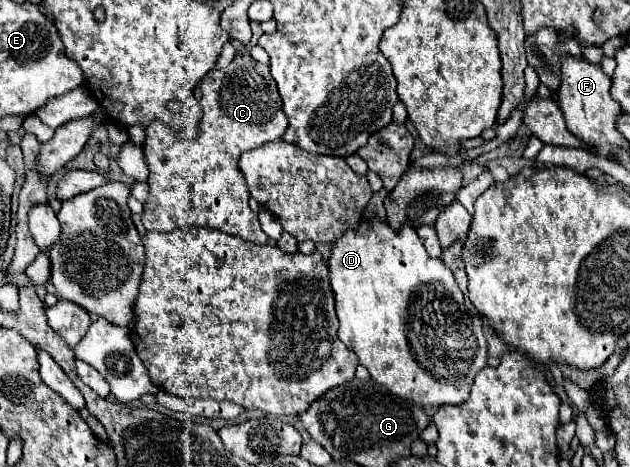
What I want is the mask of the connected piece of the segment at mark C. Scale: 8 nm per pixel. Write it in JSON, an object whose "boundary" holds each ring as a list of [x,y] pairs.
{"boundary":[[[237,55],[227,67],[213,69],[207,77],[195,87],[195,95],[203,107],[201,119],[201,135],[195,141],[179,141],[167,125],[161,121],[153,121],[145,131],[147,139],[143,143],[145,161],[149,167],[149,199],[143,205],[143,227],[147,231],[173,231],[177,227],[211,227],[229,235],[239,235],[245,241],[265,245],[267,235],[263,233],[257,213],[249,209],[249,191],[245,179],[237,167],[239,155],[243,151],[261,147],[273,139],[283,137],[287,129],[287,115],[281,107],[281,97],[277,91],[277,83],[269,73],[267,65],[251,61],[251,55]]]}

